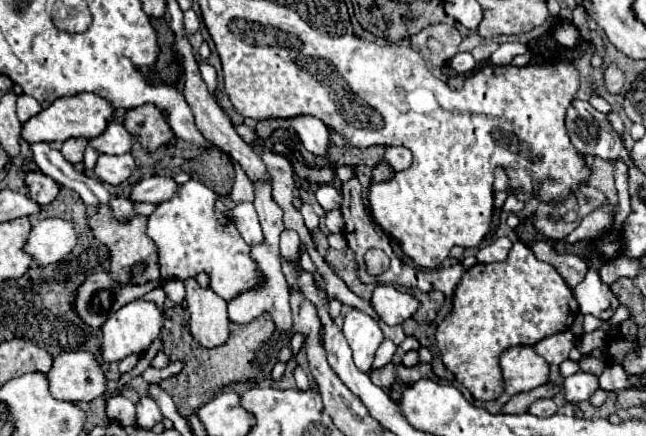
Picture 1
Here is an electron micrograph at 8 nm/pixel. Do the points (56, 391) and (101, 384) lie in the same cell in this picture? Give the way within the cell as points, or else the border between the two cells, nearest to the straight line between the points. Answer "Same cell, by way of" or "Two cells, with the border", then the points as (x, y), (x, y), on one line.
Same cell, by way of (58, 393)

